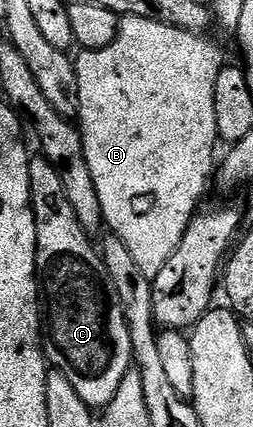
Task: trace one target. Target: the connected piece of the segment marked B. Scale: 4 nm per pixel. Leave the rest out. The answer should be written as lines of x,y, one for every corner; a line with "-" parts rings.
127,17
120,22
117,37
105,49
96,51
78,52
74,60
75,72
77,73
77,89
79,90
79,114
77,116
77,130
83,139
83,152
85,161
89,165
89,173
93,173
93,185
97,185
97,197
101,199
103,210
103,222
109,228
110,234
121,237
125,241
125,249
129,249
133,261
141,268
141,273
152,281
165,269
165,261
173,257
177,245
185,237
185,229
191,223
191,218
200,210
199,202
207,191
207,182
212,182
213,172
217,167
217,155
215,159
215,143
220,142
217,133
217,113
213,105
213,85
217,85
217,73
225,65
225,59
219,52
215,43
210,43
207,37
195,35
192,31
182,31
171,27
168,23
154,23
152,19
137,19

